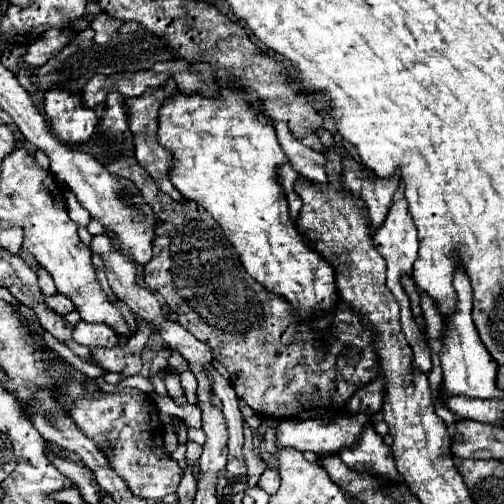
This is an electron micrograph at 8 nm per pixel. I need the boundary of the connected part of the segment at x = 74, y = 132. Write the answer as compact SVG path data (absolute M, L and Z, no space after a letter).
M46 93L46 117L56 139L66 145L84 145L96 131L98 117L94 109L80 105L80 93Z

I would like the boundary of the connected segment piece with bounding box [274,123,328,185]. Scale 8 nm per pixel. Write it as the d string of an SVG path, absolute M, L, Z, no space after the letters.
M274 123L276 133L278 133L278 141L290 161L290 165L304 175L306 179L320 183L320 185L328 185L328 177L326 177L326 159L322 153L304 147L298 139L292 137L290 129L284 123Z

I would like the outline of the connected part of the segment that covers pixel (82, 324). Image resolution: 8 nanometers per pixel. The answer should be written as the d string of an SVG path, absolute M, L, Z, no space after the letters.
M78 321L72 337L76 343L86 345L88 349L92 349L94 345L102 345L102 347L116 347L120 337L116 335L116 331L110 325L104 323L86 323L86 321Z

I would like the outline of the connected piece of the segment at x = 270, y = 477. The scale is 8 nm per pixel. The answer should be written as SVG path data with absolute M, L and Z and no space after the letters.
M266 469L264 473L262 473L262 477L260 477L260 481L258 481L258 487L262 487L268 495L274 495L276 491L278 491L278 485L280 485L280 481L278 481L278 473L276 473L276 469Z

